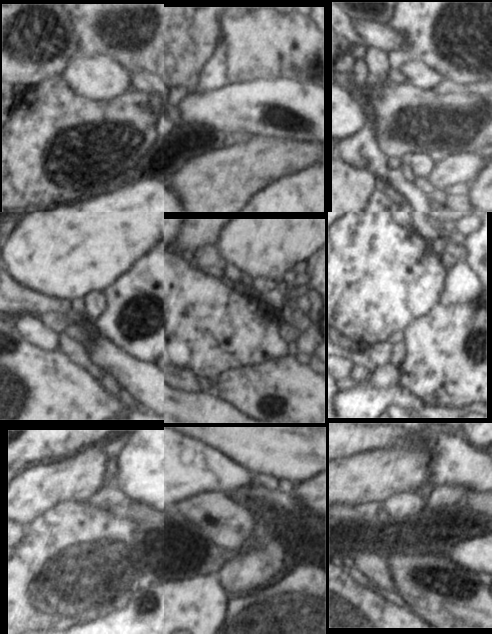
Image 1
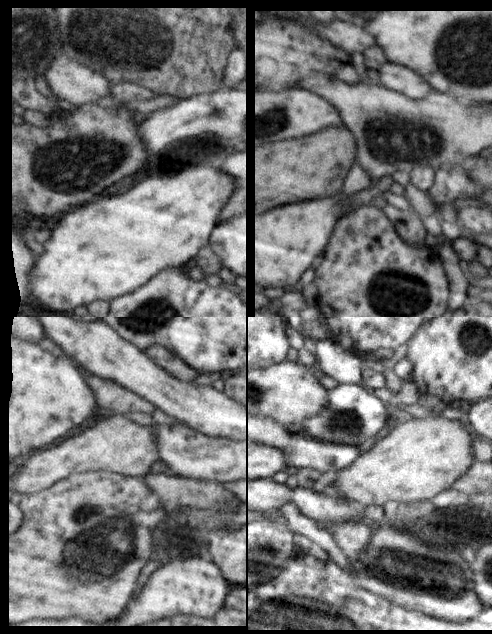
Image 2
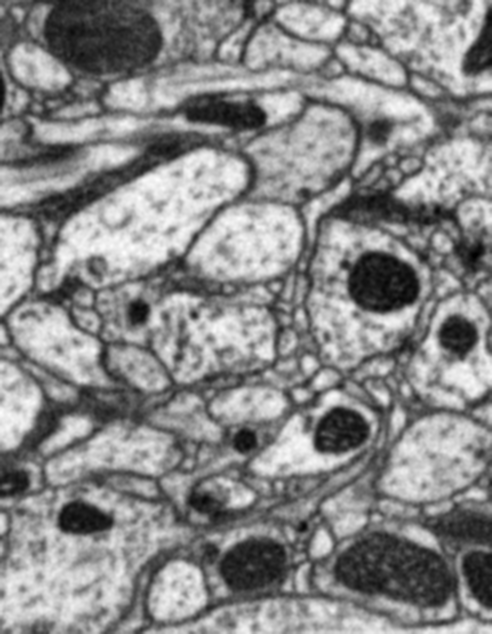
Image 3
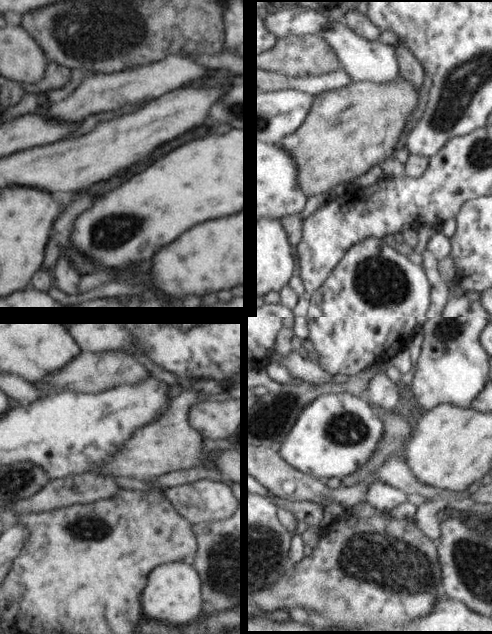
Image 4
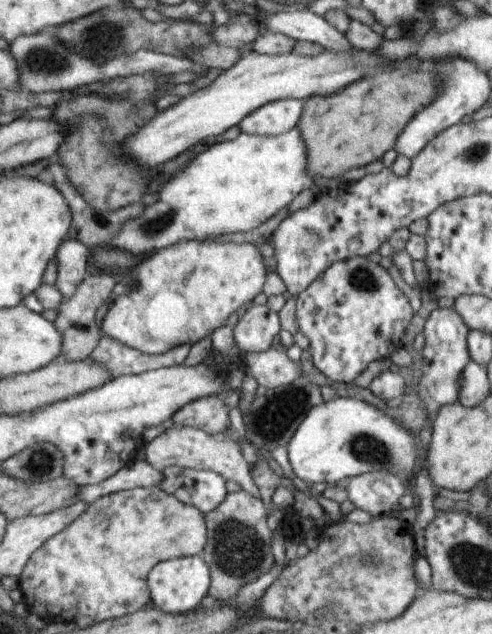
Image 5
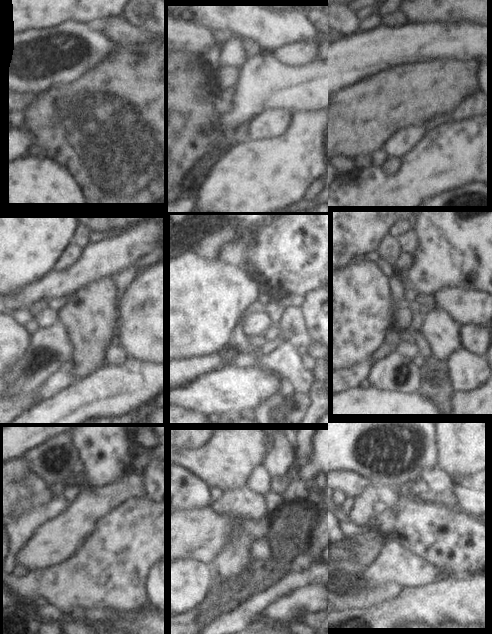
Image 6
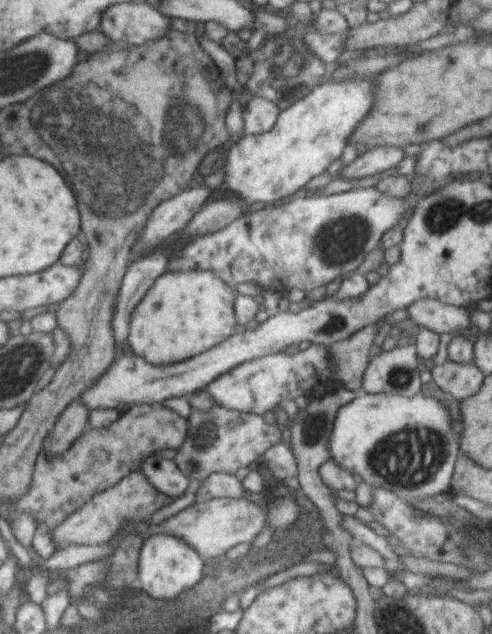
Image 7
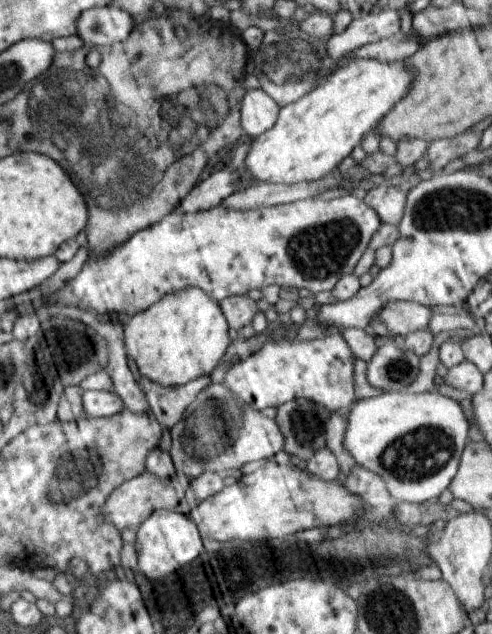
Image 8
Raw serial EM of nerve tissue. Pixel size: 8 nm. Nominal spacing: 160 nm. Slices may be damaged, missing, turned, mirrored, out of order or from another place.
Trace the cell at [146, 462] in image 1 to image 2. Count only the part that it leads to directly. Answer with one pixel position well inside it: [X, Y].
[190, 454]

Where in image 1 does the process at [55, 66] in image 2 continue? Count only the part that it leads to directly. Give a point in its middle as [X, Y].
[98, 78]

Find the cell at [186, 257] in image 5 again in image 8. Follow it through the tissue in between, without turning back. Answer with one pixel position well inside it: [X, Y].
[185, 336]

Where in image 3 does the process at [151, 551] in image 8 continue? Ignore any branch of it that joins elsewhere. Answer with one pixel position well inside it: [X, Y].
[179, 592]

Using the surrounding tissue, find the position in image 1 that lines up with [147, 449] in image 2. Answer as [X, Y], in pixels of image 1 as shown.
[145, 465]

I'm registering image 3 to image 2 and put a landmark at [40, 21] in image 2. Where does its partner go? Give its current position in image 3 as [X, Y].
[29, 13]

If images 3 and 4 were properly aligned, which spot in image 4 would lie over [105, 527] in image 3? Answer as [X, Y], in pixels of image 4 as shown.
[99, 534]

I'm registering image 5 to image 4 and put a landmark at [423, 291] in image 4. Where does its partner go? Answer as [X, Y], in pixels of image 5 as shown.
[412, 290]

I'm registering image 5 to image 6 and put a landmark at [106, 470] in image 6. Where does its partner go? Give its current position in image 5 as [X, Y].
[104, 466]

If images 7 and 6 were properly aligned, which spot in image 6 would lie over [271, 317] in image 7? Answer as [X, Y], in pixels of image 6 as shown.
[277, 320]

